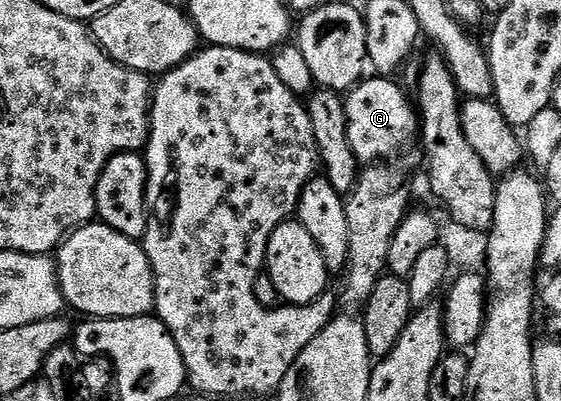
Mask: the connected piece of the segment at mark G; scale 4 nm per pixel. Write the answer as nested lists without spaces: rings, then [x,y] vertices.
[[[382,74],[371,75],[363,78],[358,84],[345,93],[346,114],[348,118],[348,146],[352,146],[352,154],[363,165],[369,166],[379,162],[390,162],[397,152],[410,148],[420,140],[420,117],[413,99],[406,97],[404,89],[400,88],[394,78],[387,78]]]

